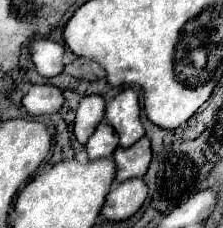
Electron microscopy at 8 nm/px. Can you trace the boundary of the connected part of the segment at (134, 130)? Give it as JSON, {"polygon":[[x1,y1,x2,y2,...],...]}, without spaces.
{"polygon":[[126,89,110,101,106,107,106,123,118,133,120,147,124,149,132,147,136,141,140,141,140,137,144,137,138,93,134,89]]}

